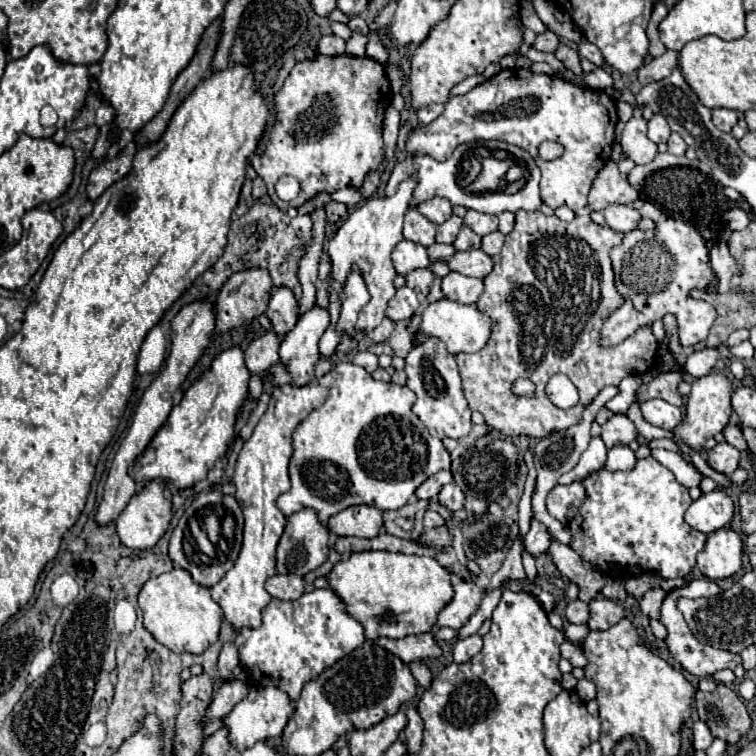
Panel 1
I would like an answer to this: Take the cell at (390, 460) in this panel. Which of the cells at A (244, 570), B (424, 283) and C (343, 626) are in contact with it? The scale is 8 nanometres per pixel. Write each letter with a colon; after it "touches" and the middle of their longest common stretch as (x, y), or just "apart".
A: touches (292, 447)
B: apart
C: apart

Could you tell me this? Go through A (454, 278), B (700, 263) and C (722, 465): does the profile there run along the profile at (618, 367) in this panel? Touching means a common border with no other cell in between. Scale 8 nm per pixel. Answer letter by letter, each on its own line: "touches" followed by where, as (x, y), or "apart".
A: touches (482, 291)
B: touches (618, 307)
C: apart

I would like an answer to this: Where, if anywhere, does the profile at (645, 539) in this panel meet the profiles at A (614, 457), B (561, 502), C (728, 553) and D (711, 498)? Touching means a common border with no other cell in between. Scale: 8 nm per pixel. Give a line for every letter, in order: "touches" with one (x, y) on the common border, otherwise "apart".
A: touches (620, 470)
B: touches (581, 502)
C: touches (699, 552)
D: touches (689, 525)

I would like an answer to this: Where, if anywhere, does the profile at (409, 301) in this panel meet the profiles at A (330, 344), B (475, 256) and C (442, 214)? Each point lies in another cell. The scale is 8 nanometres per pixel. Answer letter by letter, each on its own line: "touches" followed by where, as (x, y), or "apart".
A: apart
B: apart
C: apart

